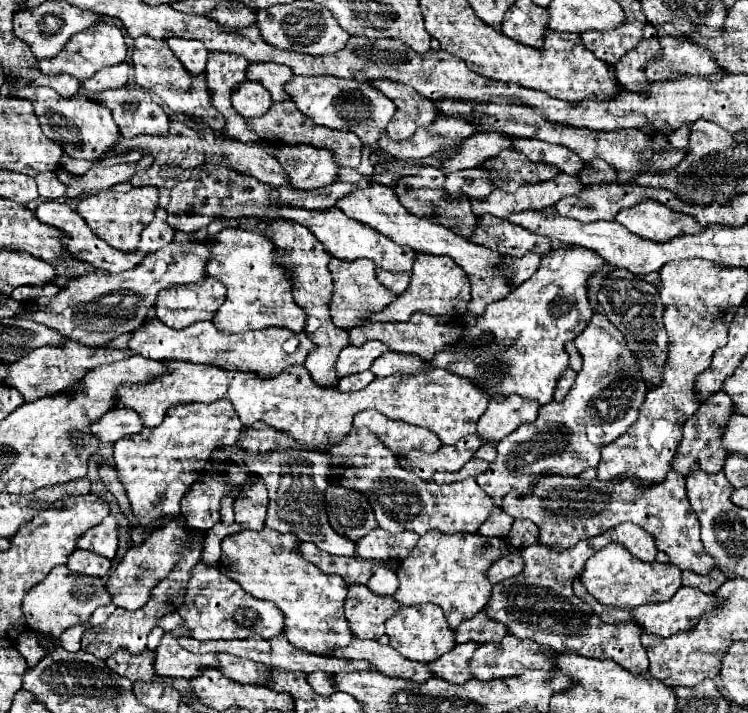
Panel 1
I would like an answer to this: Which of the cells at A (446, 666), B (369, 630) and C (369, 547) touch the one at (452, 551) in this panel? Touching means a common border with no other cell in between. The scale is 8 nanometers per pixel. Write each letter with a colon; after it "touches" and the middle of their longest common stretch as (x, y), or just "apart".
A: apart
B: touches (395, 600)
C: touches (412, 549)

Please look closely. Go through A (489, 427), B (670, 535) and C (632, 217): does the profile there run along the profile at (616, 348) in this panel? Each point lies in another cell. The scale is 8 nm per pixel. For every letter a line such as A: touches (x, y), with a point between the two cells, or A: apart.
A: touches (519, 426)
B: touches (533, 486)
C: apart

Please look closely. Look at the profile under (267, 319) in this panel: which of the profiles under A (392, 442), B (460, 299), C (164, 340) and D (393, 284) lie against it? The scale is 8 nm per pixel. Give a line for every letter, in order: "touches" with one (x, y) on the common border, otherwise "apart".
A: apart
B: apart
C: touches (254, 329)
D: apart

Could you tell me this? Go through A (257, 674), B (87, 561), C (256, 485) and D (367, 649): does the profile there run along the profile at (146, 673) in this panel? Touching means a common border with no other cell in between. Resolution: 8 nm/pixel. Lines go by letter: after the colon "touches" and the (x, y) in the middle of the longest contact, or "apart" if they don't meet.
A: apart
B: apart
C: apart
D: apart

